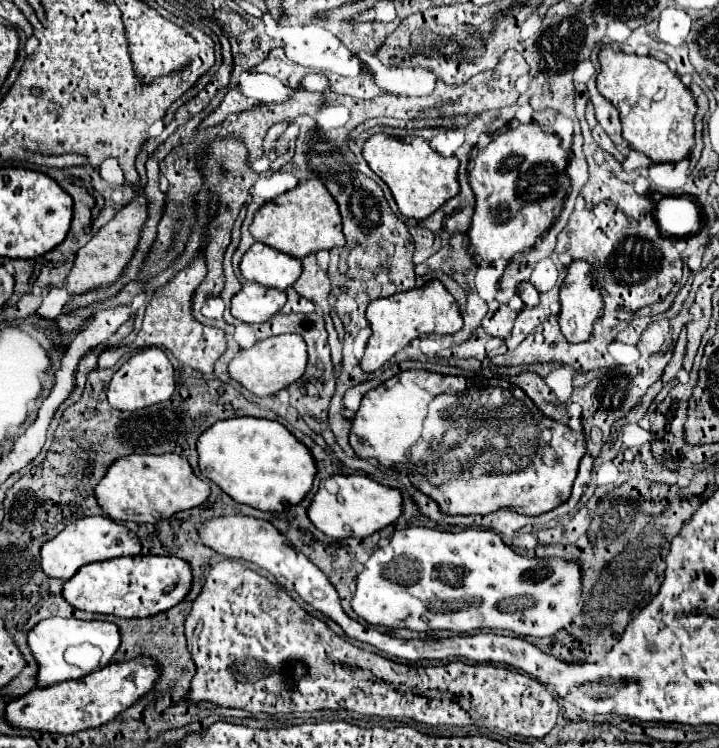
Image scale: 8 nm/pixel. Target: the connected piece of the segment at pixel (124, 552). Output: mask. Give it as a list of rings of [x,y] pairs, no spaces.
[[[89,516],[89,518],[79,518],[71,522],[53,540],[45,542],[39,550],[39,566],[49,578],[69,580],[85,564],[111,560],[119,556],[135,556],[139,554],[139,550],[141,550],[141,544],[137,536],[131,530],[127,530],[123,524],[107,516]]]

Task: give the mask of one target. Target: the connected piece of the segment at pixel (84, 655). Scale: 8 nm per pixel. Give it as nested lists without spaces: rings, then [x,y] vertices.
[[[45,618],[39,624],[33,626],[33,632],[27,632],[27,644],[29,650],[33,654],[33,658],[37,660],[37,676],[35,676],[35,684],[37,688],[45,688],[45,686],[53,686],[57,682],[65,682],[65,680],[77,680],[87,676],[89,672],[101,670],[105,668],[113,654],[117,652],[119,644],[121,644],[121,636],[119,636],[119,628],[113,622],[105,622],[105,620],[77,620],[77,618]]]

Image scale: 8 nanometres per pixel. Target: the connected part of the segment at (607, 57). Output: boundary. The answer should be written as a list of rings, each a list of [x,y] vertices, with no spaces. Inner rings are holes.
[[[603,46],[597,54],[599,58],[599,74],[597,74],[597,90],[619,110],[623,124],[623,138],[629,142],[633,150],[643,152],[653,162],[679,162],[689,156],[693,148],[693,116],[697,112],[695,98],[691,90],[679,80],[669,66],[653,56],[637,56],[625,54],[621,50],[613,50],[611,46]]]

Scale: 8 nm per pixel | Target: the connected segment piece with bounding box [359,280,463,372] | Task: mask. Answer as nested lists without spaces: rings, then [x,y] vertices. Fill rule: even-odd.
[[[431,280],[423,288],[413,288],[407,292],[393,294],[389,298],[373,300],[367,306],[365,316],[371,326],[371,336],[367,340],[363,358],[359,360],[363,372],[379,370],[391,356],[395,356],[415,338],[421,338],[425,334],[455,334],[463,326],[463,318],[455,298],[445,290],[439,280]]]

